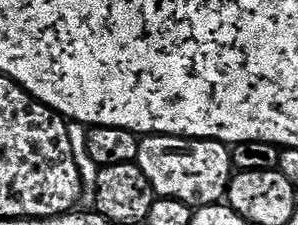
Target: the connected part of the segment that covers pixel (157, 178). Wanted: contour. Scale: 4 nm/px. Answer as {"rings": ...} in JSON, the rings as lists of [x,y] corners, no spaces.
{"rings":[[[144,135],[140,137],[135,165],[150,179],[157,197],[178,199],[199,207],[221,204],[228,196],[228,184],[234,176],[232,150],[220,141],[199,141],[193,137]]]}

